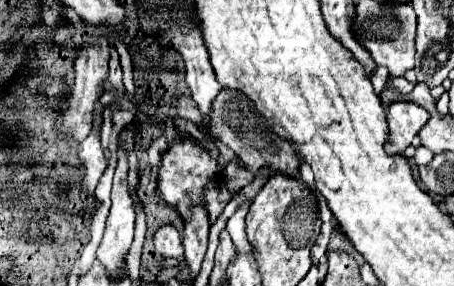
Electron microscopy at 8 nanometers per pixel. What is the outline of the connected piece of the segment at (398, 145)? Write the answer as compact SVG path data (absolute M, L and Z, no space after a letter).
M394 102L388 106L386 114L388 114L388 124L390 124L386 152L404 154L406 146L412 144L420 126L426 124L428 114L426 110L422 110L422 106L412 104L412 102Z

